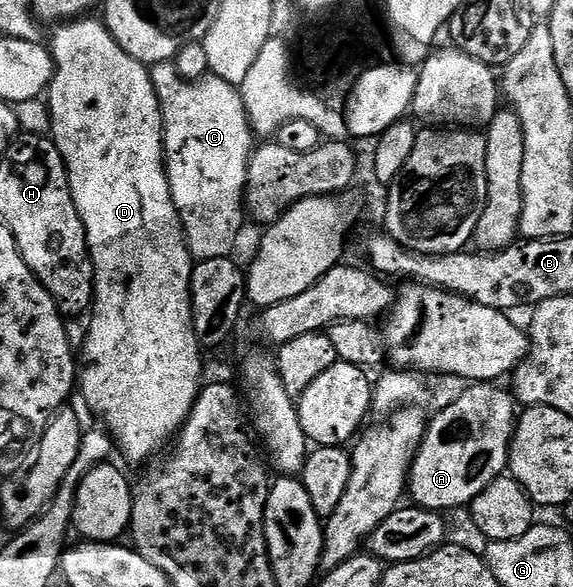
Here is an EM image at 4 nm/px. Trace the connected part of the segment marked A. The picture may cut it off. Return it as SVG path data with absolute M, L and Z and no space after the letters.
M492 382L466 387L469 388L454 403L428 420L421 448L409 468L408 498L429 511L450 513L456 507L468 508L491 481L506 474L509 466L509 444L519 418L514 396Z

